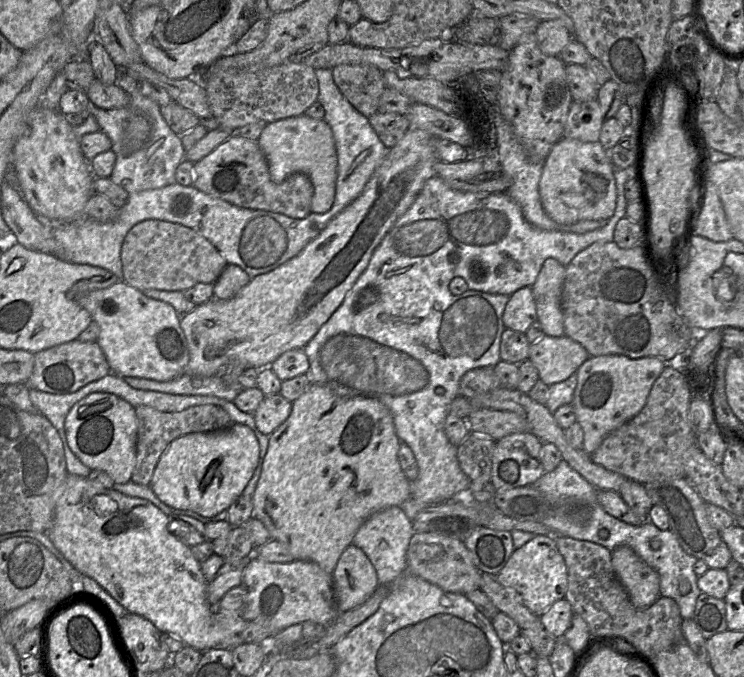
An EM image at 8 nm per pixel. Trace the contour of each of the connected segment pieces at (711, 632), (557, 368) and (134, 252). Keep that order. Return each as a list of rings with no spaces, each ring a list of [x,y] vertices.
[[[701,592],[696,600],[693,620],[707,640],[727,630],[726,607],[723,599]]]
[[[544,335],[530,344],[528,359],[538,370],[539,378],[550,386],[569,378],[589,357],[588,351],[567,335]]]
[[[147,219],[134,225],[121,248],[123,281],[145,291],[184,291],[198,283],[214,283],[228,264],[217,248],[193,229],[179,223]]]

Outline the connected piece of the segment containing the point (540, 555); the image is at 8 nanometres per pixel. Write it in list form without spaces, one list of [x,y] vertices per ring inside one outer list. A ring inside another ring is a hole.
[[[536,535],[515,549],[495,578],[499,584],[516,593],[523,604],[539,617],[556,601],[565,598],[568,586],[567,567],[553,535]]]

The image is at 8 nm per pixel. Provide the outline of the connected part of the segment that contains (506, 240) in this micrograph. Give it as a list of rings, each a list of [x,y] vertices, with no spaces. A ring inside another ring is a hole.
[[[613,165],[613,173],[617,193],[614,214],[605,226],[583,234],[557,230],[542,230],[531,225],[525,219],[521,207],[506,192],[463,192],[450,188],[440,177],[433,176],[426,180],[413,204],[397,219],[394,226],[374,250],[368,266],[358,277],[352,288],[346,293],[339,307],[303,347],[309,361],[309,369],[305,374],[308,374],[311,383],[326,386],[339,397],[365,396],[376,398],[391,412],[397,437],[401,442],[406,443],[410,447],[418,465],[418,476],[414,481],[410,482],[410,496],[400,505],[411,521],[420,511],[428,506],[456,499],[457,497],[463,496],[467,491],[471,491],[471,480],[463,472],[457,459],[457,446],[449,441],[444,430],[445,419],[449,413],[450,404],[459,395],[460,379],[469,370],[481,367],[494,367],[499,362],[501,335],[505,329],[502,315],[509,300],[508,296],[522,287],[532,286],[547,258],[554,258],[564,266],[567,266],[580,251],[593,243],[613,241],[614,230],[618,221],[626,216],[627,200],[625,198],[624,186],[628,180],[633,178],[633,172],[631,166],[628,168],[619,168]],[[454,277],[462,277],[466,281],[469,289],[459,295],[452,294],[449,290],[449,283]]]

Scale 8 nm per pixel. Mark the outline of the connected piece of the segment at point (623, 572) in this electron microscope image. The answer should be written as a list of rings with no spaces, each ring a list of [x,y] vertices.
[[[620,546],[611,552],[615,575],[628,593],[632,605],[646,609],[660,595],[659,574],[648,566],[629,546]]]

